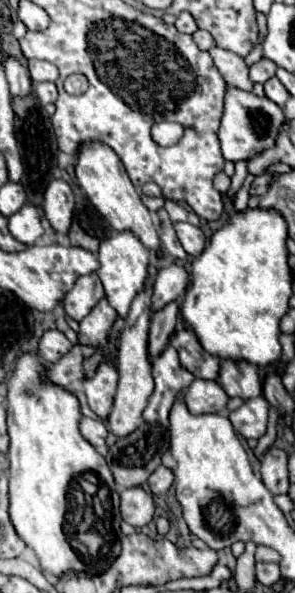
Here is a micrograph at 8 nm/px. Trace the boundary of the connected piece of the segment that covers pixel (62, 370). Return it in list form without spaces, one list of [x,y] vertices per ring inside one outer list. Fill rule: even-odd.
[[[75,344],[71,348],[71,352],[65,354],[65,358],[61,358],[61,362],[49,364],[47,378],[55,384],[77,390],[77,386],[81,386],[81,382],[85,378],[83,360],[91,358],[95,352],[97,352],[97,348],[91,344]]]

